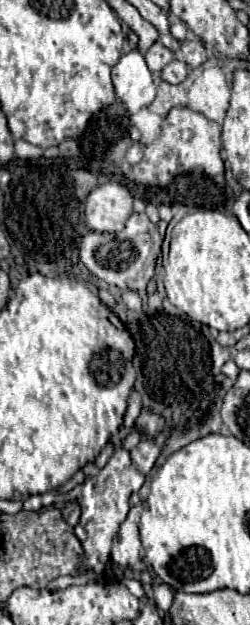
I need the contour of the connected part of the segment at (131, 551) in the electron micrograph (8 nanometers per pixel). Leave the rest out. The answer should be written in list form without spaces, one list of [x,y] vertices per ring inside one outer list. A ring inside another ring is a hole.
[[[142,500],[130,508],[130,514],[126,522],[118,530],[118,538],[114,540],[114,550],[112,550],[112,560],[124,568],[140,570],[140,536],[138,536],[138,522],[142,514]]]

